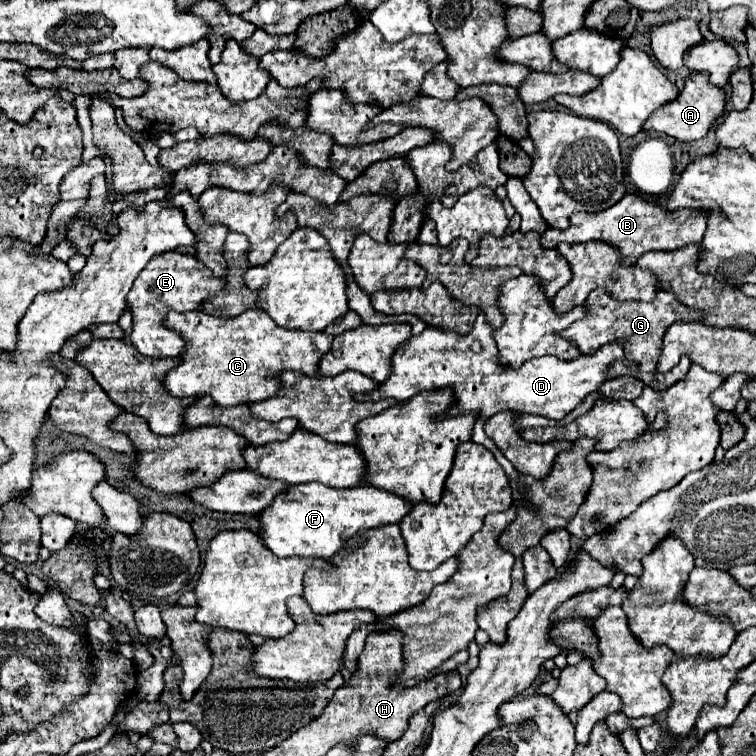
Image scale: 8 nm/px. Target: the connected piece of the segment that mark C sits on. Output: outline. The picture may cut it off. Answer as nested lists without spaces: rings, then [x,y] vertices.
[[[246,310],[236,318],[216,318],[206,312],[168,312],[164,326],[172,328],[174,332],[180,332],[180,336],[186,342],[184,352],[180,354],[180,364],[166,372],[164,388],[172,396],[212,396],[212,400],[220,406],[236,406],[236,404],[250,404],[256,400],[266,400],[274,396],[280,388],[278,374],[282,370],[298,370],[306,376],[318,374],[318,362],[320,356],[328,352],[332,344],[332,336],[324,332],[302,332],[302,330],[286,330],[280,328],[268,318],[264,310]]]

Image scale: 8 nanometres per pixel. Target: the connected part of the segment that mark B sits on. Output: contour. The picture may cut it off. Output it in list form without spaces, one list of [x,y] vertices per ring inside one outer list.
[[[626,194],[620,202],[604,212],[576,212],[570,216],[570,226],[566,230],[548,228],[540,236],[540,244],[544,248],[556,248],[560,242],[590,242],[600,240],[612,244],[620,250],[622,264],[634,264],[648,250],[678,250],[686,244],[698,244],[706,230],[706,212],[700,210],[674,210],[668,212],[662,206],[654,206],[640,196]]]

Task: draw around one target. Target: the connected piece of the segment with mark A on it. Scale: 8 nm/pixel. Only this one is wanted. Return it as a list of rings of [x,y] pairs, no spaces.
[[[692,72],[686,80],[684,80],[684,90],[680,90],[680,96],[676,100],[672,100],[672,104],[666,104],[664,108],[658,108],[656,114],[652,114],[646,122],[642,130],[656,130],[656,132],[664,132],[680,142],[692,142],[692,140],[700,140],[708,134],[714,118],[718,118],[724,112],[724,92],[722,88],[710,86],[708,84],[708,74],[704,72]]]

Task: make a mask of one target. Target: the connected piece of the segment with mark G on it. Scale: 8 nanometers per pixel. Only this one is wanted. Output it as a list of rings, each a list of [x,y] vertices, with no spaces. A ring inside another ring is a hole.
[[[596,288],[588,296],[584,306],[588,308],[588,316],[584,316],[584,320],[576,320],[570,328],[560,332],[560,336],[572,340],[576,348],[580,348],[580,354],[592,354],[608,342],[624,340],[624,360],[618,360],[616,364],[612,364],[612,368],[608,368],[608,380],[618,376],[634,376],[642,382],[648,382],[646,386],[650,386],[652,390],[664,390],[688,374],[690,360],[684,360],[686,364],[680,362],[666,374],[656,372],[656,364],[662,352],[662,336],[666,328],[674,322],[692,322],[700,318],[698,312],[692,312],[684,304],[680,304],[672,292],[658,292],[652,302],[620,302],[606,294],[602,288]],[[632,364],[636,366],[636,370],[632,368]]]

